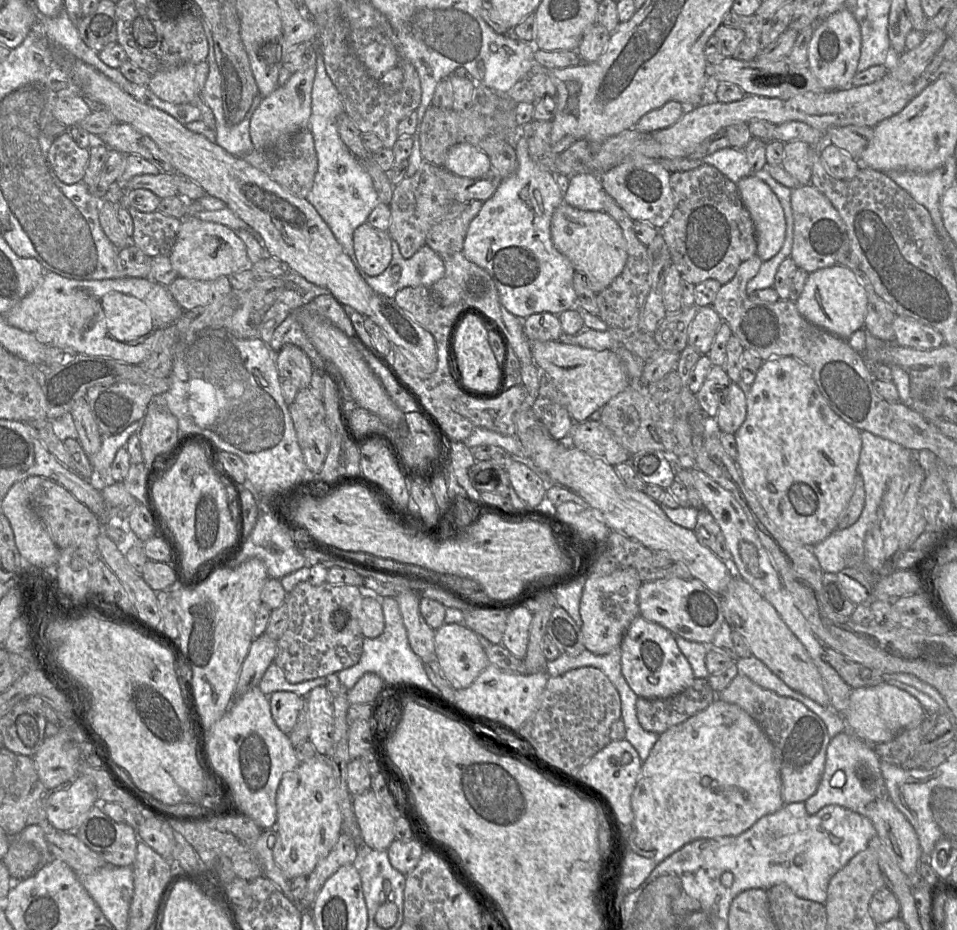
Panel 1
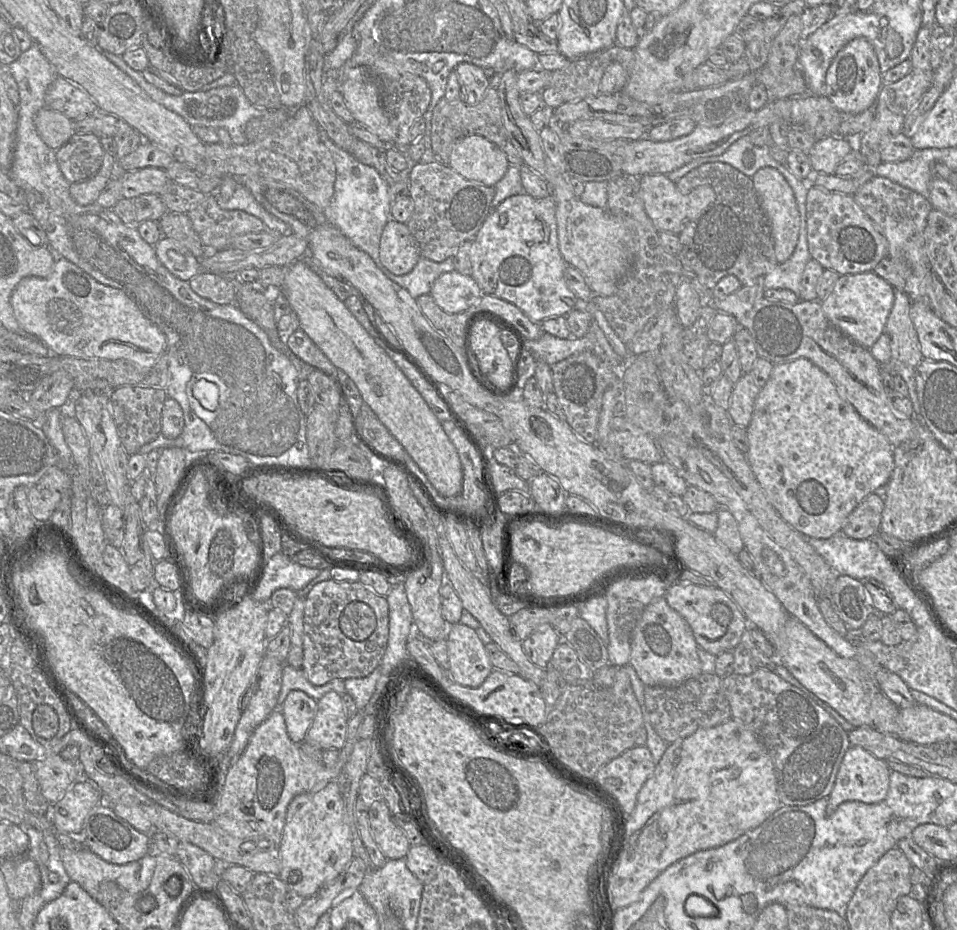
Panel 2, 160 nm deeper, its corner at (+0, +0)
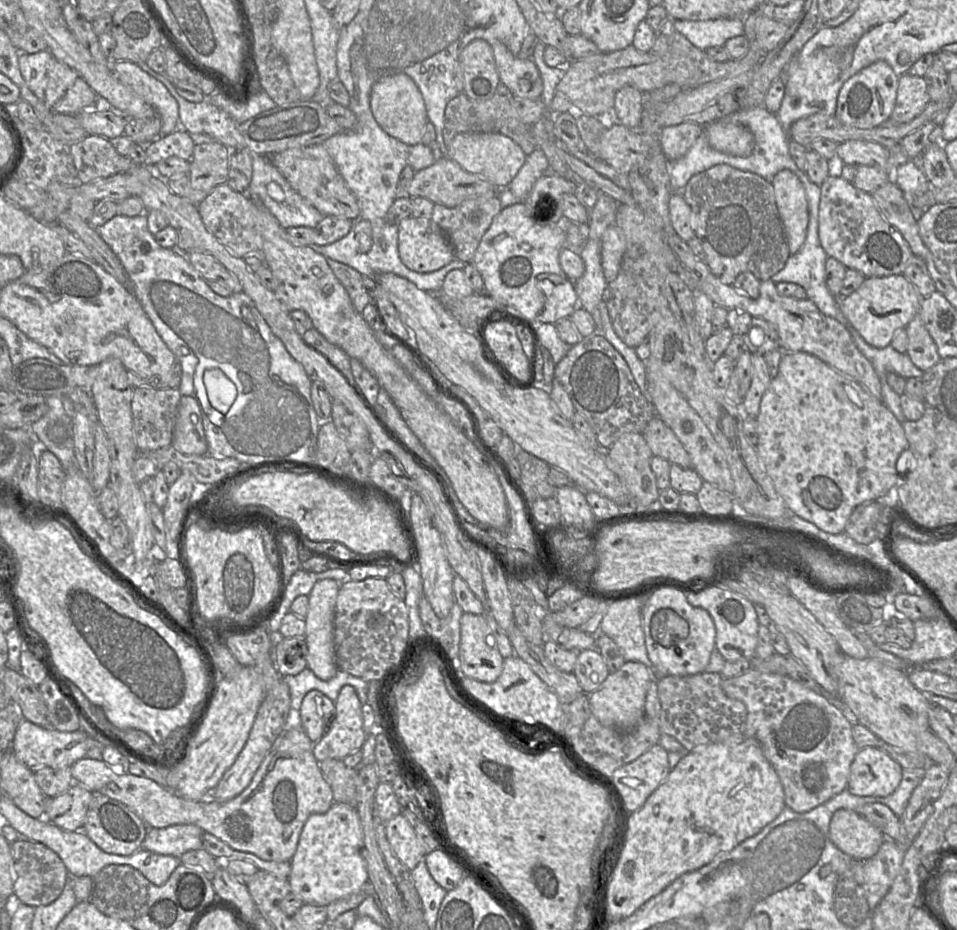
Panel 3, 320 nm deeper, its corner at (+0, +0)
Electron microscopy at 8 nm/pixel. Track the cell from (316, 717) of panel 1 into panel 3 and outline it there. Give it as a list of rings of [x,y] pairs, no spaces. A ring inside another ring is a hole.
[[[343,686],[335,701],[334,719],[323,737],[314,742],[313,755],[318,762],[328,758],[343,760],[360,750],[365,738],[359,697],[352,686]]]

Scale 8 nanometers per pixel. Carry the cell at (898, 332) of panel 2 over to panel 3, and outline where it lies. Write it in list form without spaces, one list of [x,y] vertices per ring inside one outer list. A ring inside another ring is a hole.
[[[917,314],[905,327],[908,344],[906,354],[921,370],[926,371],[940,359],[937,346]]]

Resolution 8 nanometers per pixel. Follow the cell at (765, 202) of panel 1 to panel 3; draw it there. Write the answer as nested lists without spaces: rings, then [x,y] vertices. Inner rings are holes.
[[[788,169],[779,171],[771,184],[789,251],[793,255],[804,244],[808,231],[809,211],[805,189],[799,178]]]

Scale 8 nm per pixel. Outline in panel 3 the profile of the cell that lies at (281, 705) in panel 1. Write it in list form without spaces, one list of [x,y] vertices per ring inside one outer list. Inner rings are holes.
[[[311,690],[303,698],[299,713],[307,736],[312,742],[318,742],[334,719],[335,702],[319,690]]]

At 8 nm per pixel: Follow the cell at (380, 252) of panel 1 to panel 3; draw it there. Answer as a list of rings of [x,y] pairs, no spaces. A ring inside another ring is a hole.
[[[403,219],[398,225],[397,249],[401,262],[417,273],[439,270],[455,259],[446,235],[430,219]]]

